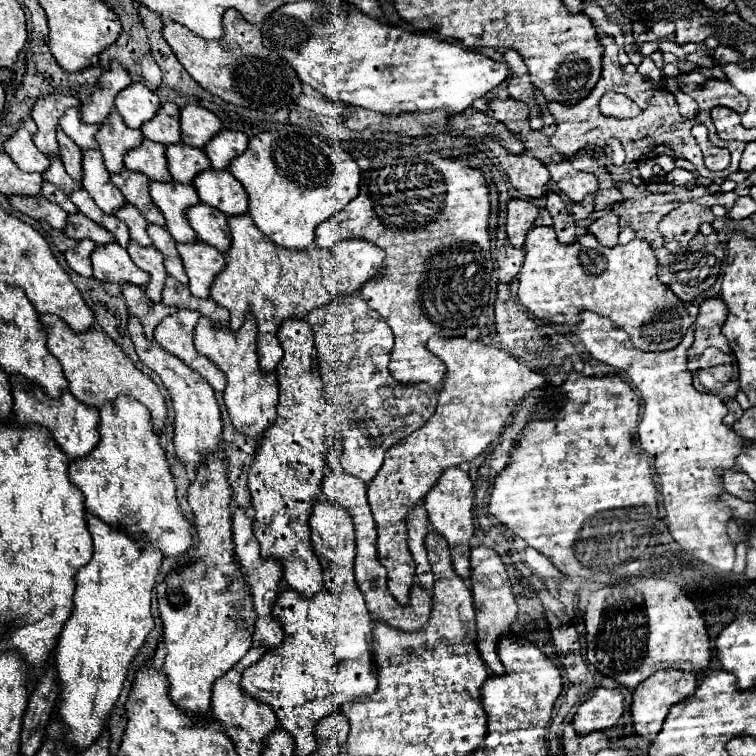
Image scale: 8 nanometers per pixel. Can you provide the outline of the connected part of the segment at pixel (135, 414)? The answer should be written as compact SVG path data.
M127 396L103 406L99 414L99 444L87 458L69 464L71 482L85 494L85 510L127 532L133 540L145 538L165 558L181 558L193 546L193 538L175 498L175 482L159 446L159 436L151 428L151 414L143 404Z

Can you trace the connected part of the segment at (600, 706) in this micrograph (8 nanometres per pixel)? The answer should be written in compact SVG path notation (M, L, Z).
M599 686L589 700L579 704L573 724L577 734L589 734L593 730L605 730L617 724L623 716L623 694L619 688L609 690Z

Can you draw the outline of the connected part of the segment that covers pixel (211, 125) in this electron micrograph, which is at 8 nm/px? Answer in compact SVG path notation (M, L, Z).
M185 106L181 110L181 142L191 148L203 148L211 136L221 130L221 120L201 108L201 106Z

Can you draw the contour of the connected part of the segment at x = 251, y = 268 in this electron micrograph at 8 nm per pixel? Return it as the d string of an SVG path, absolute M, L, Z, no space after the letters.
M247 214L229 218L233 244L225 254L227 266L215 278L211 286L211 298L229 310L231 332L243 326L245 316L251 314L257 320L257 352L263 372L273 372L283 356L277 340L277 328L289 318L303 320L307 312L339 298L351 296L363 288L365 282L379 274L385 252L365 240L339 240L335 248L321 250L309 248L305 252L287 252L275 248L267 236L263 236Z

